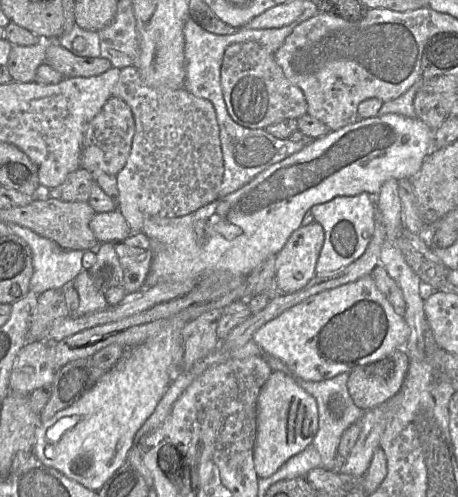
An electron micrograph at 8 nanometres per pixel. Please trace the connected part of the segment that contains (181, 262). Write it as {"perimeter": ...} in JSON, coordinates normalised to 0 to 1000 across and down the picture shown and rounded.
{"perimeter":[[[871,229],[784,239],[686,282],[653,306],[587,334],[517,384],[474,398],[424,429],[382,439],[319,437],[308,467],[325,479],[334,509],[312,577],[404,563],[434,565],[467,545],[539,555],[579,521],[607,511],[638,467],[657,455],[666,429],[686,412],[786,388],[803,388],[817,398],[841,364],[904,356],[943,296],[948,264],[910,235]]]}

